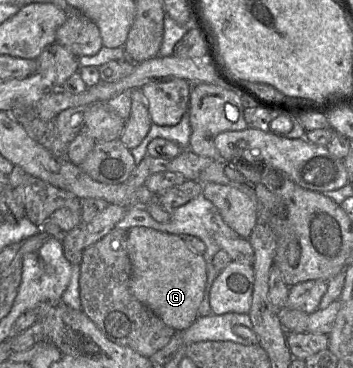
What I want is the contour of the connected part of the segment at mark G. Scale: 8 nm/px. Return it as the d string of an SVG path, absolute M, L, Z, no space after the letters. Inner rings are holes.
M147 227L129 228L126 248L132 265L132 295L177 332L190 327L198 317L207 284L203 254L195 252L180 235Z

